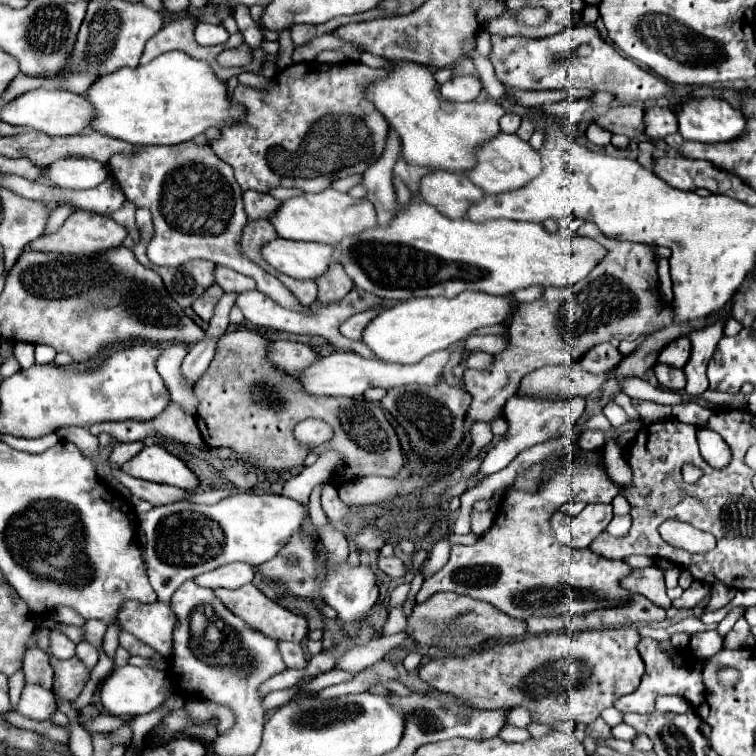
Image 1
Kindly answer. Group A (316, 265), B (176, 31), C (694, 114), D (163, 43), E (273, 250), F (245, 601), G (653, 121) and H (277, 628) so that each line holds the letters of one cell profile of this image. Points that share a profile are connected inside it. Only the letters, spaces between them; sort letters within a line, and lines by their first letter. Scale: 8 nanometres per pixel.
A E
B D
C
F H
G

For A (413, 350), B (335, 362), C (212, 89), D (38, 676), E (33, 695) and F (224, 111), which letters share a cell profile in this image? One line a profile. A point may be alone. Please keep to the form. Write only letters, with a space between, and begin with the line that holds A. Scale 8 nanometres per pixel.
A
B
C F
D
E

